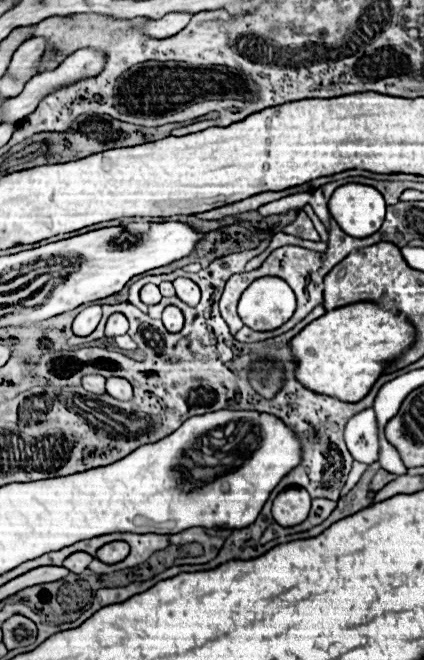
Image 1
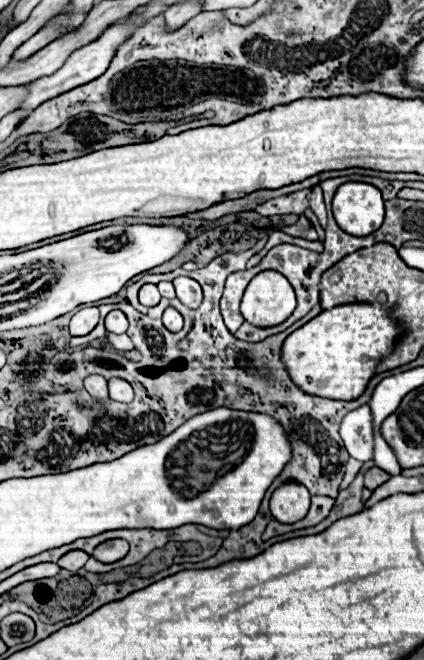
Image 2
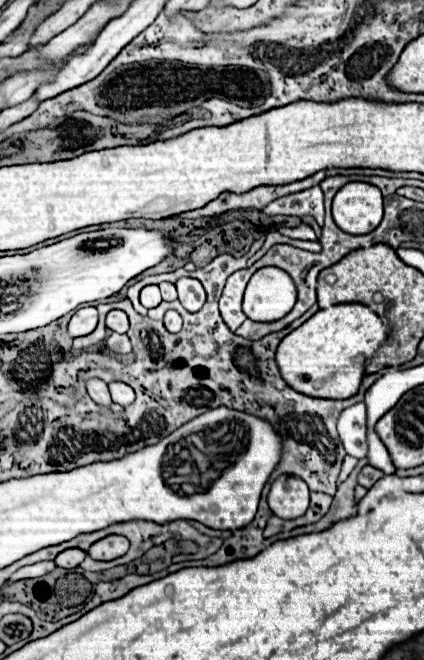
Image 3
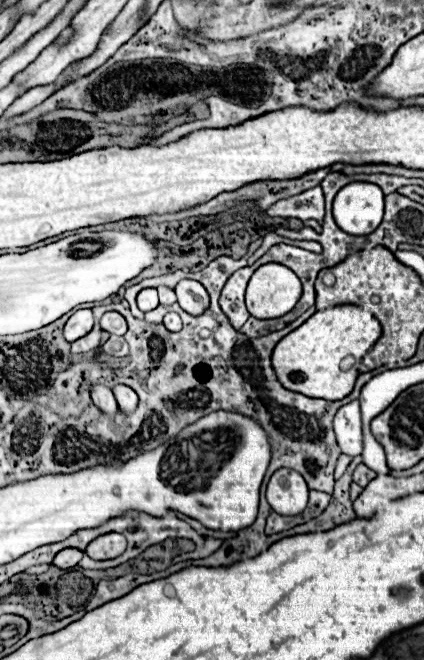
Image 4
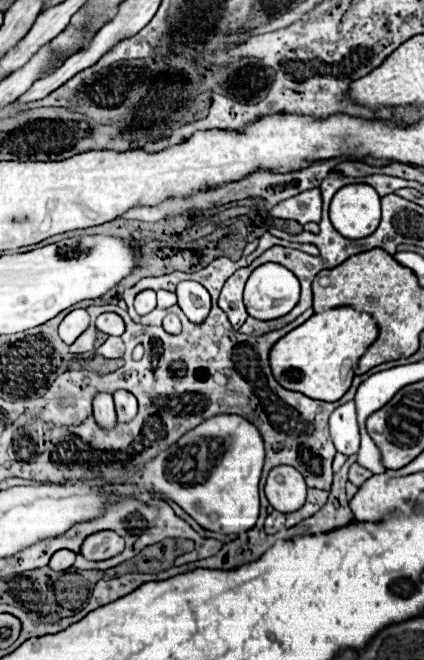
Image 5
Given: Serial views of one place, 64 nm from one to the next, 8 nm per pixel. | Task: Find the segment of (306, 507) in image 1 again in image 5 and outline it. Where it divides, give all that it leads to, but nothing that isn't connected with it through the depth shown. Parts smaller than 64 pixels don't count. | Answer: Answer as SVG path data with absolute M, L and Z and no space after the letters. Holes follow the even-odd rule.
M276 466L270 470L266 480L268 502L278 512L296 512L306 502L304 476L292 466Z

